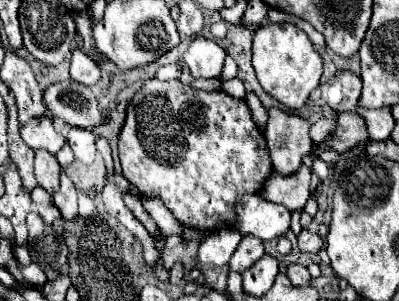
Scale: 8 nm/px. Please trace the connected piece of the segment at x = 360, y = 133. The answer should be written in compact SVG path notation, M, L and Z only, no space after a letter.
M342 112L338 114L338 124L336 128L330 132L330 136L324 140L328 144L330 150L342 154L358 144L368 142L368 130L364 120L358 114L350 114L350 112Z

